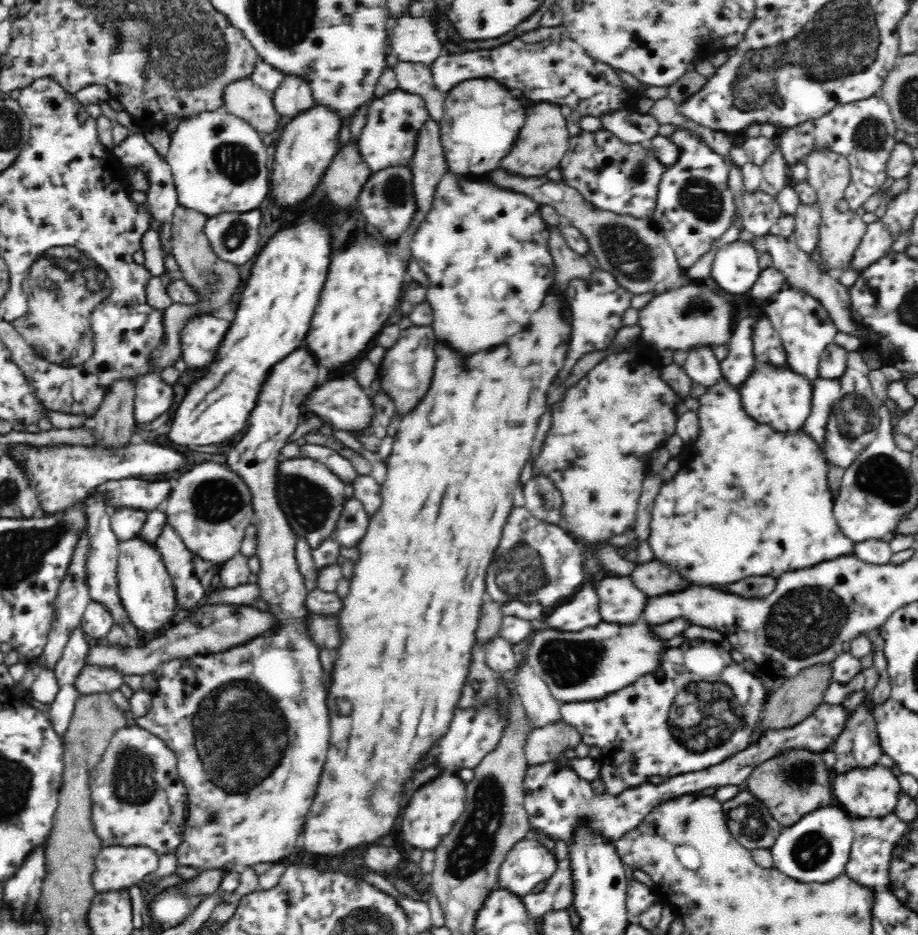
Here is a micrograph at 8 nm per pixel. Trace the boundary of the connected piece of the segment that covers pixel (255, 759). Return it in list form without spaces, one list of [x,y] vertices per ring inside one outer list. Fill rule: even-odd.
[[[296,352],[296,354],[292,354],[288,360],[286,360],[286,364],[278,364],[276,368],[272,368],[272,376],[270,376],[270,380],[268,380],[268,384],[264,384],[264,392],[260,394],[262,398],[258,400],[258,406],[256,406],[256,410],[252,412],[252,416],[250,416],[250,428],[248,428],[248,432],[246,432],[246,436],[234,446],[234,450],[230,450],[230,454],[226,454],[226,463],[230,465],[230,468],[236,473],[238,473],[240,476],[244,476],[244,481],[248,483],[248,488],[250,489],[250,492],[252,493],[252,504],[254,509],[254,519],[252,520],[251,524],[256,527],[257,532],[257,553],[256,556],[258,556],[258,560],[260,560],[260,570],[256,574],[257,575],[257,583],[258,588],[260,588],[260,598],[268,604],[268,610],[267,612],[271,618],[273,619],[273,627],[268,630],[266,633],[262,633],[261,635],[252,637],[250,640],[247,640],[245,643],[237,644],[236,646],[230,647],[228,650],[223,650],[222,652],[215,652],[215,653],[200,653],[195,654],[192,656],[183,656],[183,657],[176,657],[172,660],[165,661],[165,664],[162,664],[154,673],[156,677],[158,678],[158,689],[154,693],[154,696],[152,698],[151,708],[148,714],[146,716],[141,716],[140,718],[135,718],[136,724],[139,728],[147,729],[149,732],[155,733],[156,736],[158,736],[161,740],[164,740],[166,742],[166,745],[176,753],[176,756],[178,757],[177,760],[177,769],[180,773],[180,777],[182,777],[182,780],[184,781],[184,786],[187,790],[188,795],[188,802],[189,802],[189,814],[188,814],[188,821],[187,821],[187,830],[184,832],[184,842],[180,844],[178,847],[178,850],[174,852],[176,855],[176,858],[178,859],[178,864],[184,865],[184,866],[190,866],[193,868],[196,868],[199,871],[202,871],[204,869],[228,869],[234,870],[236,866],[253,866],[254,864],[258,864],[261,862],[270,862],[270,863],[279,863],[283,858],[286,858],[287,856],[290,856],[290,853],[294,850],[294,846],[296,846],[296,842],[298,842],[298,836],[300,836],[300,832],[304,830],[304,820],[306,820],[306,814],[308,814],[308,808],[310,808],[310,804],[312,804],[312,800],[314,800],[314,794],[316,794],[316,786],[318,786],[318,776],[322,774],[322,766],[324,766],[324,760],[326,760],[326,752],[328,752],[328,748],[330,748],[330,736],[331,736],[331,729],[330,729],[330,715],[329,715],[329,709],[327,708],[327,699],[330,697],[330,694],[328,693],[328,687],[326,687],[326,672],[324,672],[324,666],[322,666],[322,662],[320,662],[320,646],[316,644],[316,641],[312,639],[312,633],[310,629],[310,609],[306,608],[306,596],[308,596],[308,588],[306,588],[306,582],[304,582],[304,576],[300,574],[300,570],[298,570],[298,560],[296,560],[296,542],[298,542],[298,534],[296,535],[296,531],[292,529],[292,525],[290,524],[290,521],[288,521],[286,513],[284,513],[284,509],[282,508],[282,505],[280,505],[280,499],[279,499],[279,492],[278,492],[278,484],[279,484],[279,475],[280,475],[280,464],[281,461],[284,459],[282,456],[282,450],[284,450],[284,446],[290,442],[290,438],[292,438],[292,434],[296,432],[296,428],[300,426],[300,416],[304,414],[302,410],[304,410],[304,402],[308,400],[308,396],[318,388],[318,386],[322,386],[324,382],[322,380],[326,380],[326,374],[324,374],[324,378],[320,378],[320,368],[316,368],[314,364],[308,364],[310,362],[310,358],[304,354],[304,352]]]

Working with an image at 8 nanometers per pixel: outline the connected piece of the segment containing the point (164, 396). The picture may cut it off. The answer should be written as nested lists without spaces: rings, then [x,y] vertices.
[[[158,372],[140,377],[134,388],[134,416],[140,423],[156,419],[168,411],[174,402],[172,385],[166,383]]]

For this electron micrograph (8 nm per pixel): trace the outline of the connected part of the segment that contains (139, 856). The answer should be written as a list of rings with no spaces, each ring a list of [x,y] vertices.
[[[102,846],[99,854],[95,856],[95,870],[91,874],[91,883],[97,893],[118,891],[134,884],[141,886],[158,868],[159,858],[160,856],[148,847]]]

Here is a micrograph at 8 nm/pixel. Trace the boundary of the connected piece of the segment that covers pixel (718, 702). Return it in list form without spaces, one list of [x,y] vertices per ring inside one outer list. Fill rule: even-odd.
[[[698,639],[685,642],[680,647],[666,648],[659,656],[657,668],[640,676],[634,684],[612,692],[602,700],[561,704],[561,721],[572,727],[584,744],[600,749],[597,759],[599,776],[608,791],[617,794],[649,782],[648,778],[652,776],[669,779],[679,774],[703,771],[732,758],[752,744],[751,735],[768,694],[760,678],[734,661],[730,652],[722,649],[720,644],[712,642]]]

